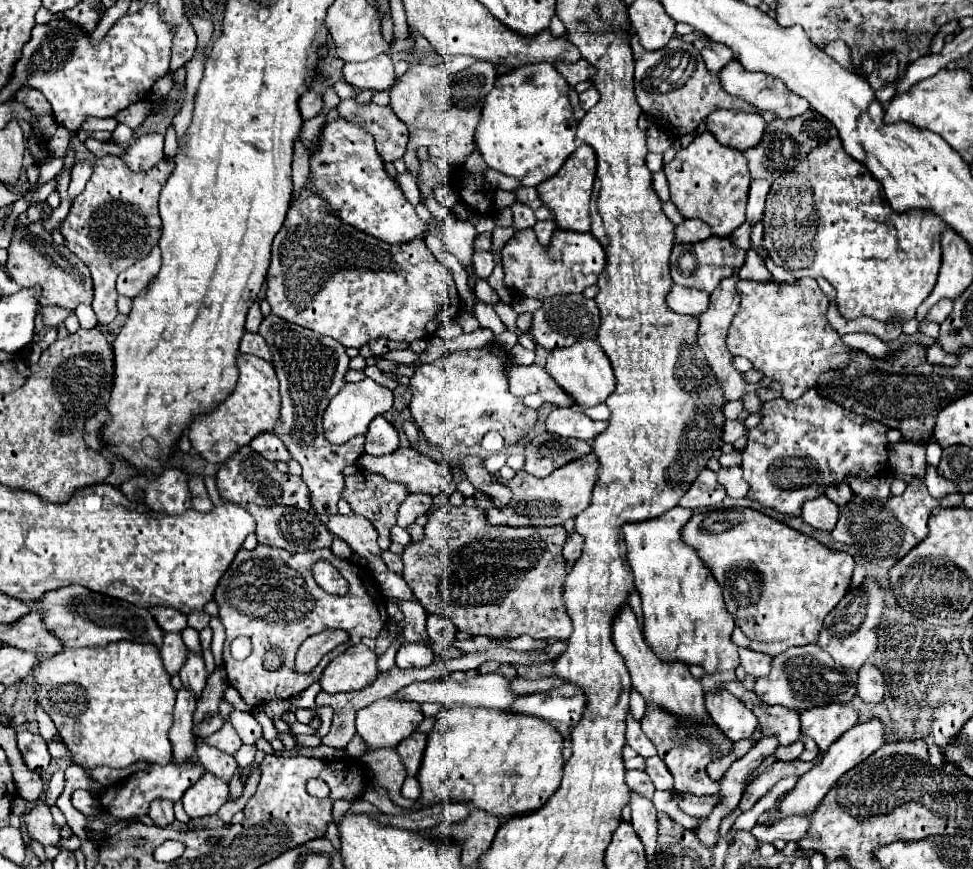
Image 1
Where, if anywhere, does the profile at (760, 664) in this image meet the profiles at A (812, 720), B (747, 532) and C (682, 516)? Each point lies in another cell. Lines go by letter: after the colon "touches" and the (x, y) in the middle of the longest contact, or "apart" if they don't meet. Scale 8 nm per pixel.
A: apart
B: touches (755, 650)
C: touches (738, 655)

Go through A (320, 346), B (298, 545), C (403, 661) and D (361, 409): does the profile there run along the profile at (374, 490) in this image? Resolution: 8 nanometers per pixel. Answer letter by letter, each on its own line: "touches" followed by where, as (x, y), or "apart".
A: touches (343, 487)
B: apart
C: apart
D: apart

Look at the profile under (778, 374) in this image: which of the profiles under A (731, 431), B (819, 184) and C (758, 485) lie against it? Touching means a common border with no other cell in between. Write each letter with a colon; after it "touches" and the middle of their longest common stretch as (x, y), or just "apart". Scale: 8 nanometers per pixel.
A: apart
B: touches (807, 276)
C: touches (799, 397)

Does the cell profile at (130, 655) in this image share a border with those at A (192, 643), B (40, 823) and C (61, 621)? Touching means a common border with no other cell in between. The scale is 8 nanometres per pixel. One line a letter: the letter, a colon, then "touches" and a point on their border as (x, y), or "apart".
A: apart
B: apart
C: touches (112, 642)

